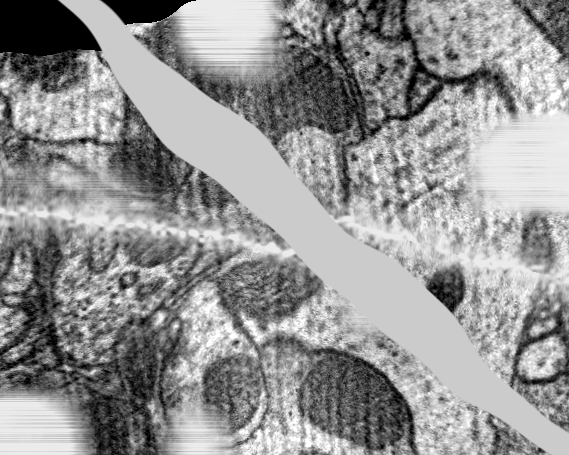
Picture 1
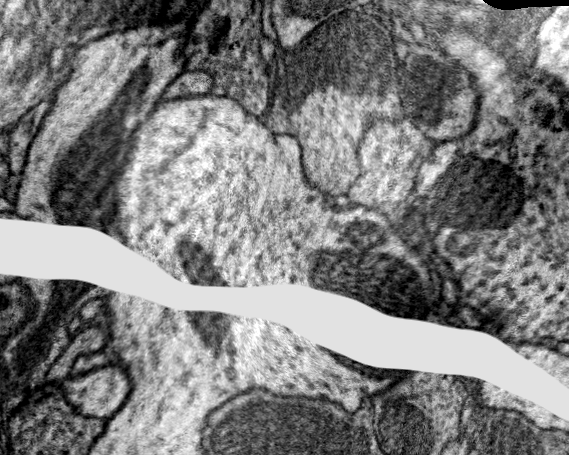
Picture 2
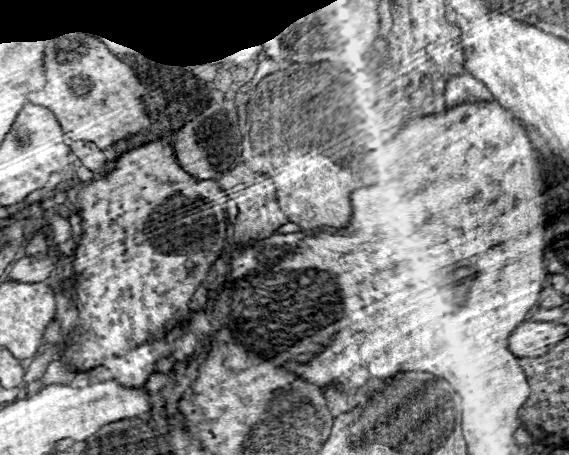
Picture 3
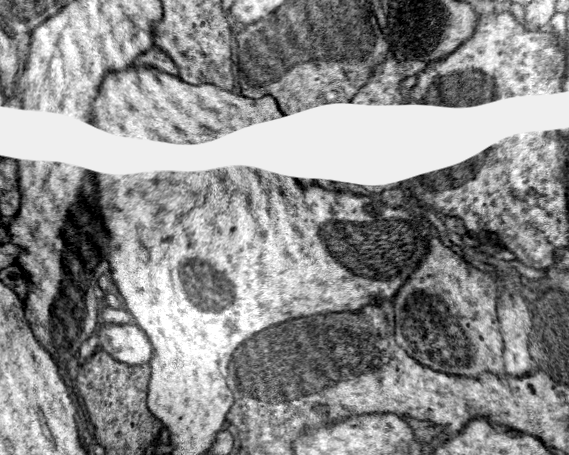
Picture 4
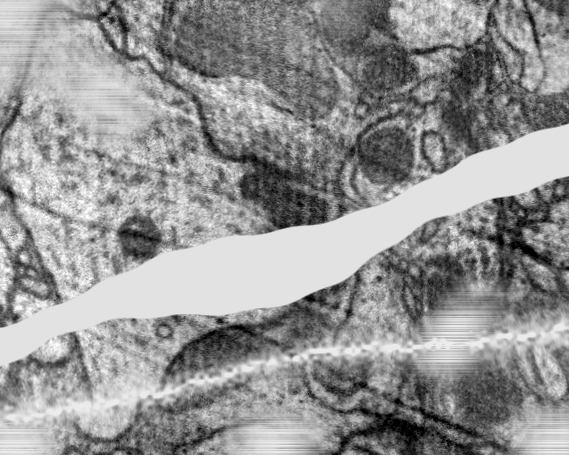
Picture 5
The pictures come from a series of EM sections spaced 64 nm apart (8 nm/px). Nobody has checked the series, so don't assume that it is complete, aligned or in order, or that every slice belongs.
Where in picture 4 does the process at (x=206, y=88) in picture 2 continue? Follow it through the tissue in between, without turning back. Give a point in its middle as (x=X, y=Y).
(x=160, y=62)

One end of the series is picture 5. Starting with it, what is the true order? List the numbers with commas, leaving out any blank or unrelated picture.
5, 1, 4, 3, 2

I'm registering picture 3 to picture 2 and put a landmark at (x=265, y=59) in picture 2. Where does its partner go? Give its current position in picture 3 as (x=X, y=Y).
(x=386, y=69)

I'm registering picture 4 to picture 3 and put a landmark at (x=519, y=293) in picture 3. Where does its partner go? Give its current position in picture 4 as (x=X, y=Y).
(x=138, y=292)

